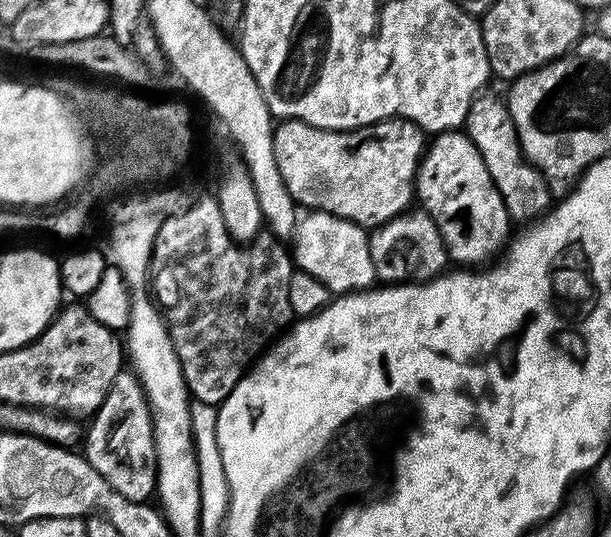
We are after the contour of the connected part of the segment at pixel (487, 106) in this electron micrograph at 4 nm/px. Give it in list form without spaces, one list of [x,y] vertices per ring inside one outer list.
[[[482,92],[474,95],[468,105],[463,131],[470,138],[470,142],[474,142],[478,154],[482,154],[482,162],[486,162],[486,170],[490,170],[490,178],[494,178],[494,186],[502,194],[509,215],[524,216],[547,204],[549,181],[531,164],[522,162],[520,144],[505,101],[501,97],[499,100],[488,92]]]

